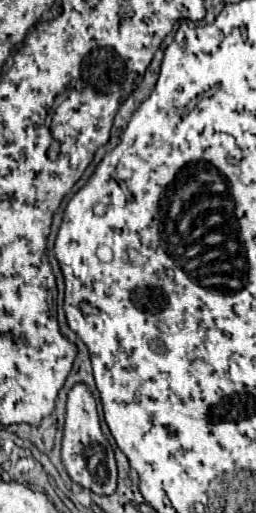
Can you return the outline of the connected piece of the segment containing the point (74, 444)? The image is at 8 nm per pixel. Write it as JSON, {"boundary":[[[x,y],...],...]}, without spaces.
{"boundary":[[[85,384],[71,388],[67,396],[67,420],[63,427],[63,464],[71,480],[99,496],[111,496],[117,490],[117,466],[113,450],[101,432],[97,404]]]}

